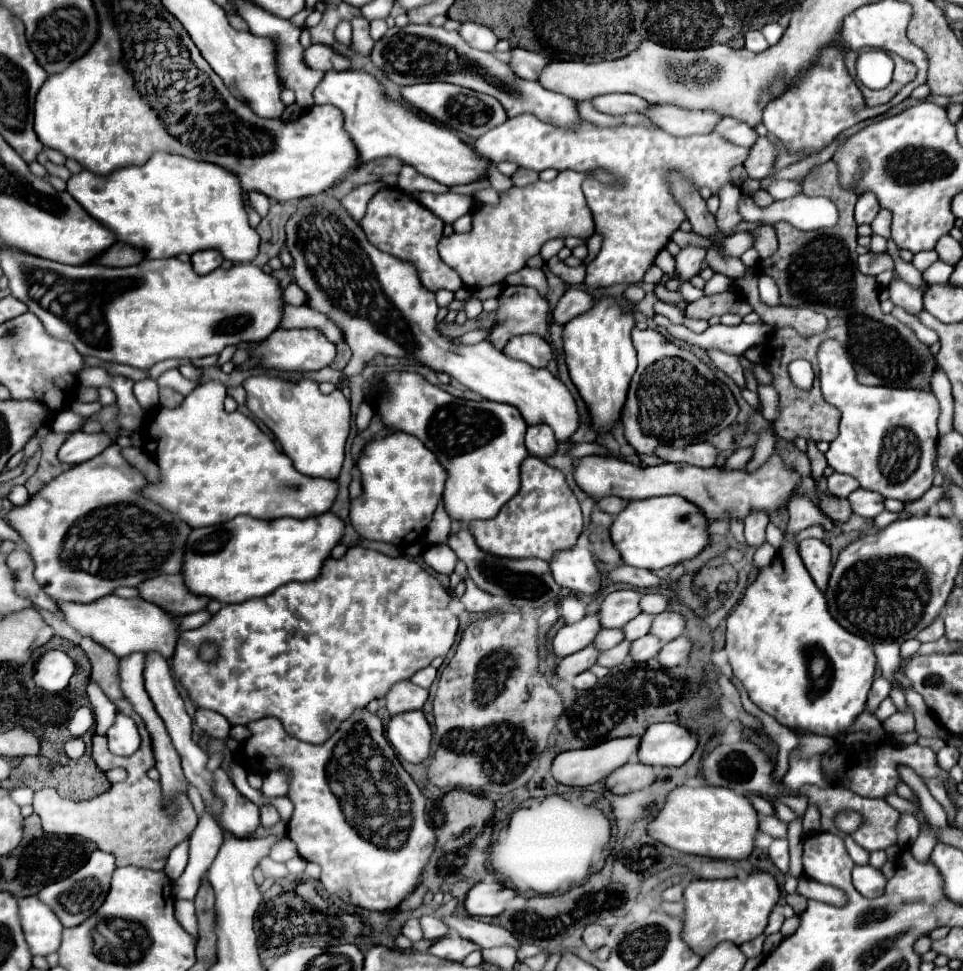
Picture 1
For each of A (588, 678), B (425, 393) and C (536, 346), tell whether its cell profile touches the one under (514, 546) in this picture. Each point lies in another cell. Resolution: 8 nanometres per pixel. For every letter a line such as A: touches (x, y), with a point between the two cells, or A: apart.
A: apart
B: touches (508, 500)
C: apart

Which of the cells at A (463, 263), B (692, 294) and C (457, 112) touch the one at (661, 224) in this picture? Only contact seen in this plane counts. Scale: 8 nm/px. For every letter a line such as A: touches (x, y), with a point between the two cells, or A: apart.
A: touches (587, 205)
B: apart
C: touches (491, 128)

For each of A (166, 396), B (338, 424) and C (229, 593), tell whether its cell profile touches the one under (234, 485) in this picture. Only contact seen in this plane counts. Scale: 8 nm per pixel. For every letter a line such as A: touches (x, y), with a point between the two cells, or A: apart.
A: touches (172, 408)
B: touches (296, 468)
C: touches (262, 518)

